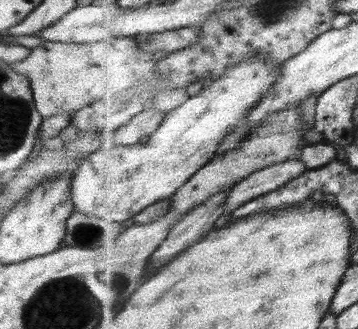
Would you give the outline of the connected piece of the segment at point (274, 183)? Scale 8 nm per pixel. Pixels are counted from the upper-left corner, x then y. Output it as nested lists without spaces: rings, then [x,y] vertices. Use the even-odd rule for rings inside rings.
[[[291,158],[283,163],[276,163],[270,168],[260,170],[234,187],[231,196],[228,196],[224,215],[233,216],[234,211],[244,204],[287,186],[308,172],[308,165],[301,158]]]

